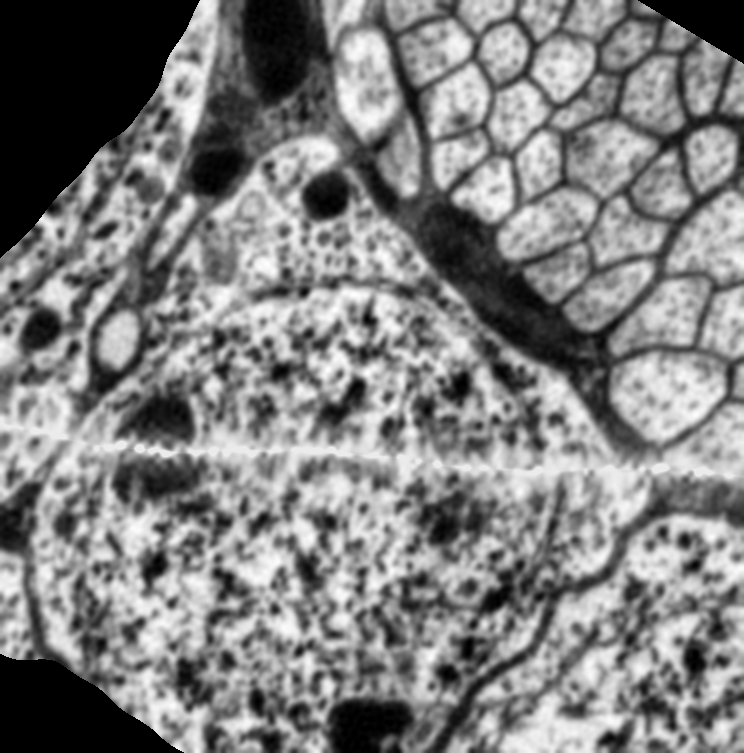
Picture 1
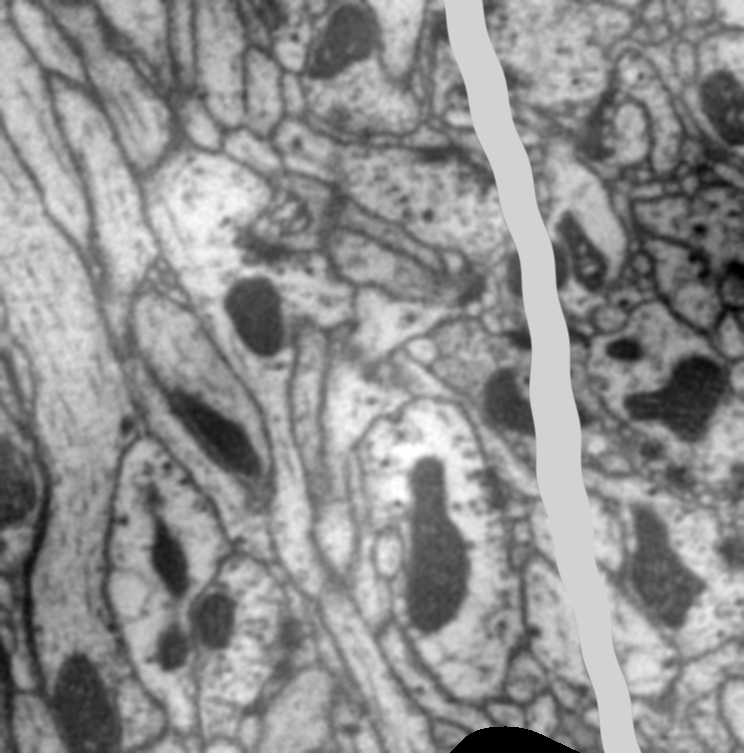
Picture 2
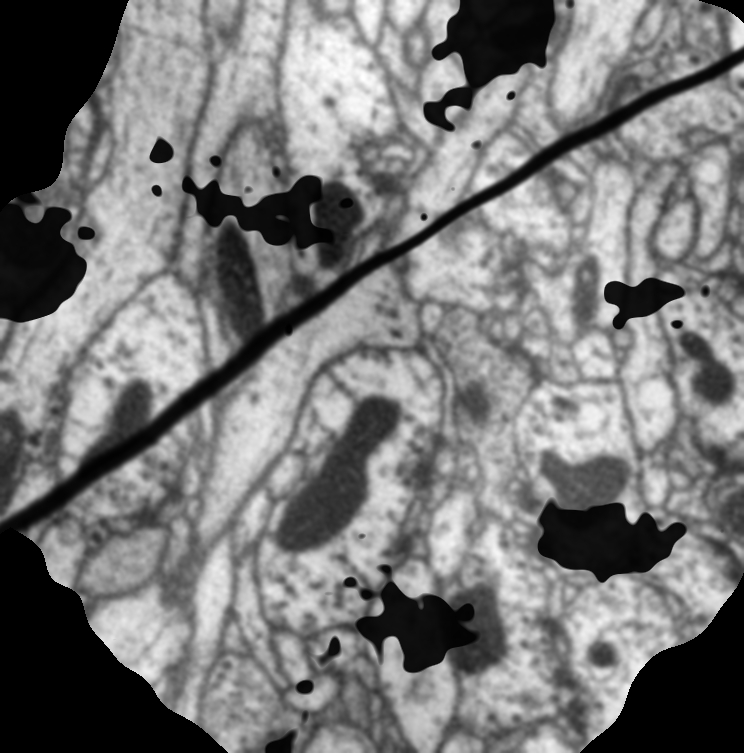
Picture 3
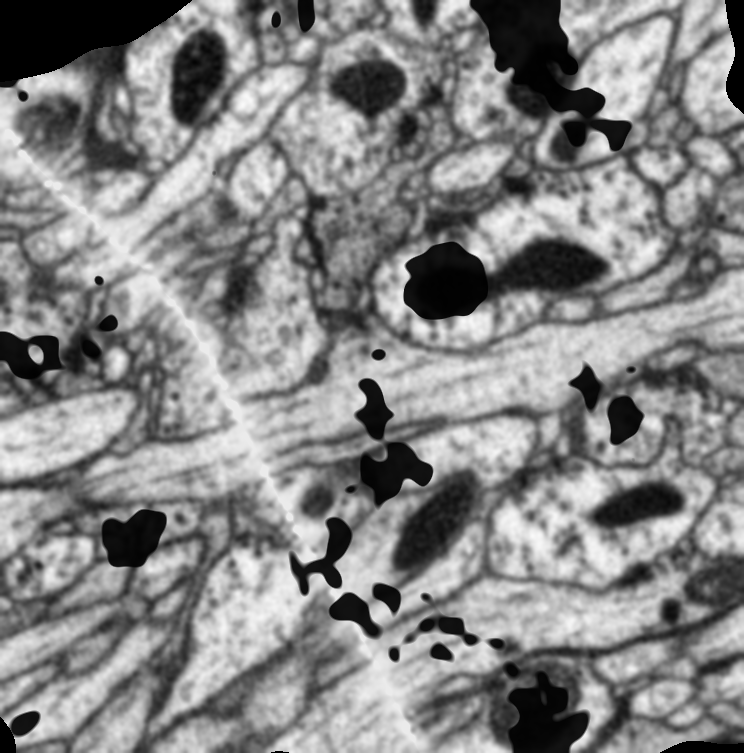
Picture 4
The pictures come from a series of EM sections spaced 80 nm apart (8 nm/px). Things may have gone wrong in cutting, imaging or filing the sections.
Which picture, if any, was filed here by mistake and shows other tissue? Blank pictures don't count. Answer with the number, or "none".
1

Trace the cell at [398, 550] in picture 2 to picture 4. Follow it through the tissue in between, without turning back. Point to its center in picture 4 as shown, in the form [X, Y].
[573, 308]

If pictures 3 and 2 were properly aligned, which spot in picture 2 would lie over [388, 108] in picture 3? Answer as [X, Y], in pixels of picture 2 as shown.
[249, 185]

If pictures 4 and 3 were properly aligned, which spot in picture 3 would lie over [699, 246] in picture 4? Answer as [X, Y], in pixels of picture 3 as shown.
[239, 625]

